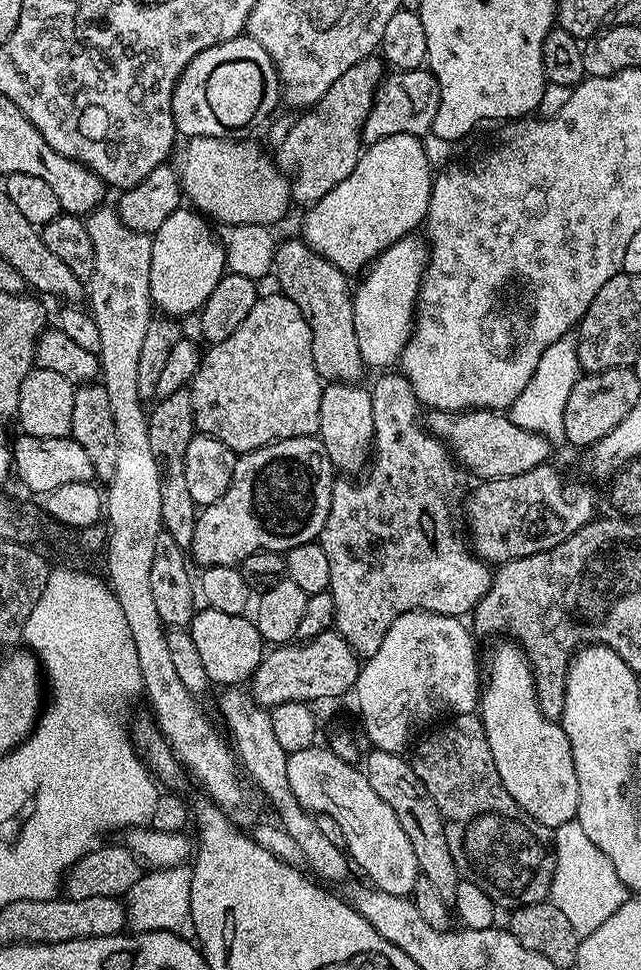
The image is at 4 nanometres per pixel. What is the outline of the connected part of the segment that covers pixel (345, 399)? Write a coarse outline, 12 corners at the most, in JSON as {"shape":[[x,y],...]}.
{"shape":[[328,382],[318,439],[333,469],[369,463],[372,393],[363,383]]}

